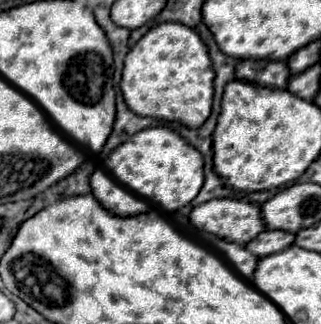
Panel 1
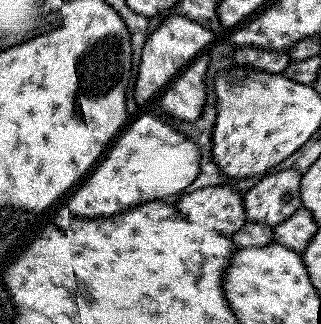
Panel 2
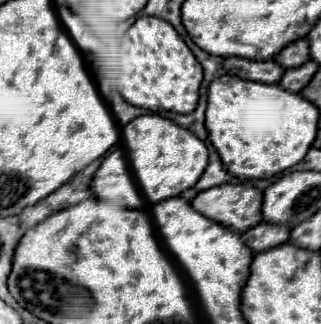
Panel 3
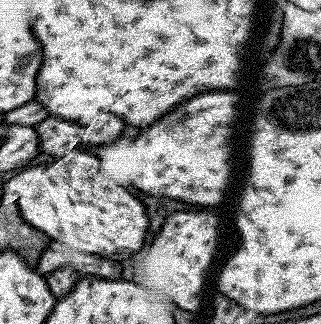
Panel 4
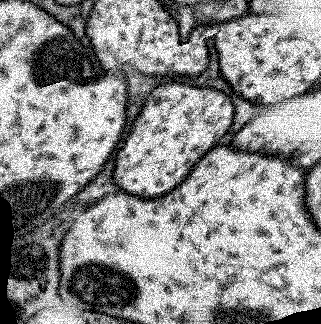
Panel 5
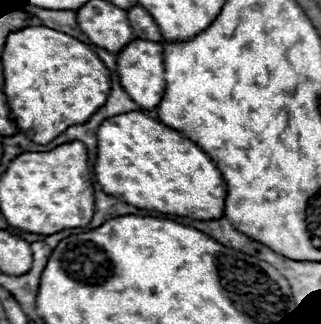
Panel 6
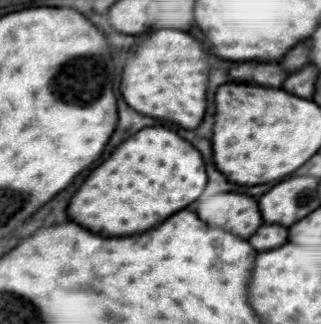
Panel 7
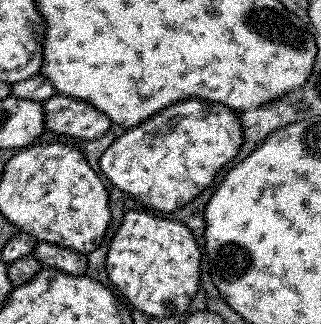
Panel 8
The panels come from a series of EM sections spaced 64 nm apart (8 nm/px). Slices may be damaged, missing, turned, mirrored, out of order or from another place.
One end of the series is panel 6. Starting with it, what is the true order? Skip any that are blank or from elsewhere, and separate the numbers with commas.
6, 2, 7, 1, 5, 3, 4, 8

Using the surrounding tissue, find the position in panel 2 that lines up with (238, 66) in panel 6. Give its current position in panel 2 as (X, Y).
(167, 288)

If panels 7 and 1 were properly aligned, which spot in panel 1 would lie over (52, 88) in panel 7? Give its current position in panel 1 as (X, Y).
(64, 81)

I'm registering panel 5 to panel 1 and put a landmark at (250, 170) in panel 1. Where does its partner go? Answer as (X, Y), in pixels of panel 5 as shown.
(274, 84)

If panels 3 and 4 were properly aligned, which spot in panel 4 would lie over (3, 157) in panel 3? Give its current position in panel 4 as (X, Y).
(308, 149)

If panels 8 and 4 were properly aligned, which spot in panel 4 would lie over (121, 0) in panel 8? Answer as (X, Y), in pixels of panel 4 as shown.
(101, 24)

